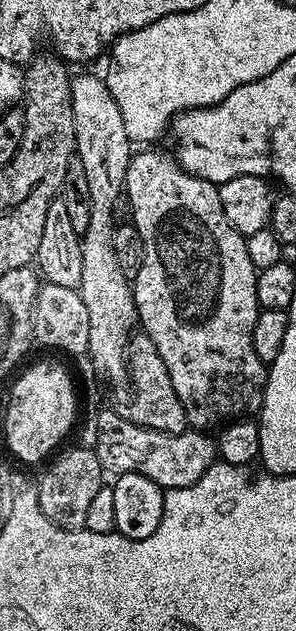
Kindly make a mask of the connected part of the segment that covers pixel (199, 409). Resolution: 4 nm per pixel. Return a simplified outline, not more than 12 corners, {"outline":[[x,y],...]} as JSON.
{"outline":[[130,158],[137,323],[194,430],[262,411],[247,237]]}

